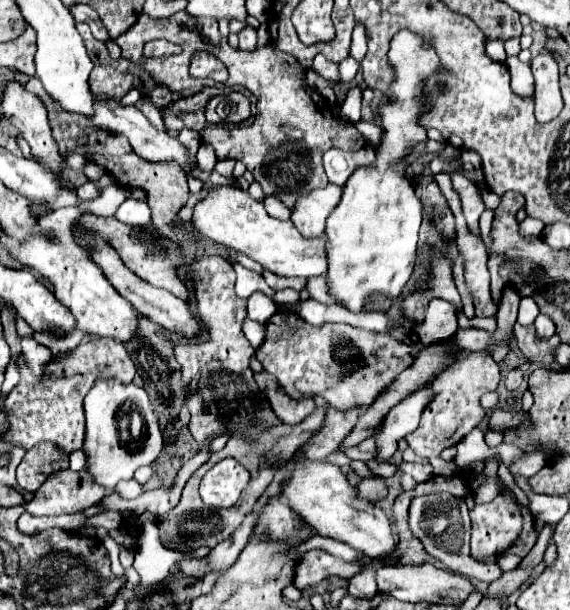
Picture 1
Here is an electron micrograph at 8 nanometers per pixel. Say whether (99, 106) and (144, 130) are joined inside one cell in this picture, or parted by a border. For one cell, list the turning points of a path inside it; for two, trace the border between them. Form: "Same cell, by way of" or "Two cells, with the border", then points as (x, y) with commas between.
Same cell, by way of (115, 121)

